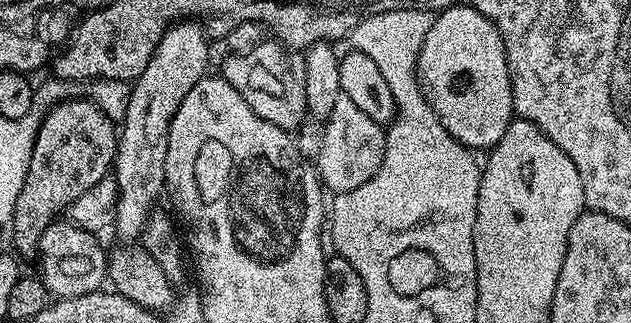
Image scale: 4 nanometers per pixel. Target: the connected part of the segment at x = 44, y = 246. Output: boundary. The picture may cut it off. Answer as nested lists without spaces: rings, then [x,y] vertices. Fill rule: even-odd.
[[[57,219],[42,235],[38,246],[40,270],[38,276],[53,298],[77,297],[95,293],[105,284],[108,275],[109,254],[100,246],[101,238],[95,233],[73,225],[67,219]]]

